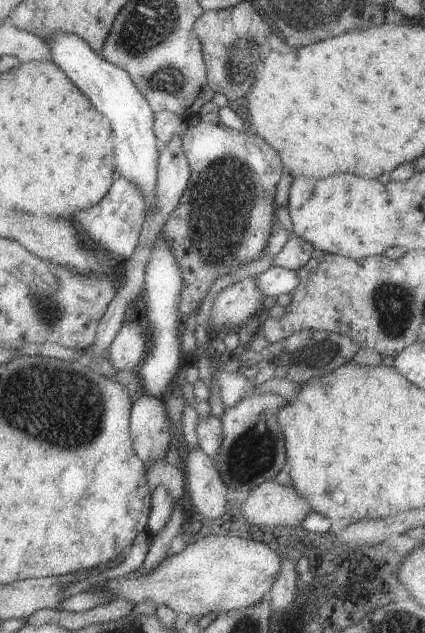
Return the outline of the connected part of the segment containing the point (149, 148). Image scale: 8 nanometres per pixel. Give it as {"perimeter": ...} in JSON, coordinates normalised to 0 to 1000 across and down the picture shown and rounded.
{"perimeter":[[[125,51],[99,62],[115,76],[120,96],[176,133],[176,137],[254,190],[271,210],[271,261],[275,270],[315,289],[332,302],[344,321],[344,336],[358,322],[367,294],[367,264],[376,229],[358,205],[360,177],[346,158],[318,137],[306,118],[271,101],[249,98],[184,55]]]}

